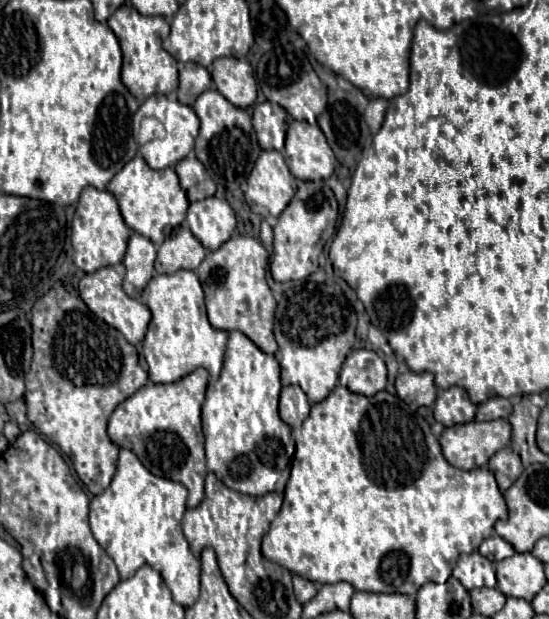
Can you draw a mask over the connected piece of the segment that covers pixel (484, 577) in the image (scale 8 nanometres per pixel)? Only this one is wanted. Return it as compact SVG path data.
M473 551L469 555L461 555L457 559L457 565L453 569L453 577L463 583L465 589L475 587L495 587L495 567L493 563L479 555L479 551Z

